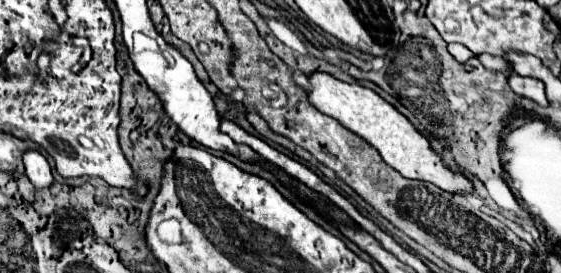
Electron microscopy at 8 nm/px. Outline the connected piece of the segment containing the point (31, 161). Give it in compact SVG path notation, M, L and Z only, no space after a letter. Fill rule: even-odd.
M27 150L23 154L23 164L25 164L25 174L27 174L27 178L31 180L31 184L35 188L47 188L47 186L51 186L51 182L53 182L51 168L49 168L47 158L41 152Z

